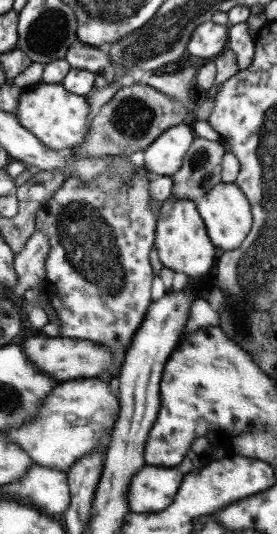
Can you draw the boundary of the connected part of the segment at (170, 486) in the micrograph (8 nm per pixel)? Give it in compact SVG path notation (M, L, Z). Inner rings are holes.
M202 436L194 438L193 444L190 445L189 452L184 455L184 458L182 458L178 466L166 468L163 466L146 465L142 467L140 472L136 474L136 478L132 478L132 484L130 484L130 490L128 490L132 510L134 510L134 512L140 512L140 514L142 514L142 512L156 513L160 512L160 510L164 510L164 508L172 502L172 498L174 498L174 494L176 494L176 488L178 488L182 476L202 466L202 464L193 464L192 460L196 457L198 458L198 456L209 455L210 447L214 442L215 440L212 437Z

